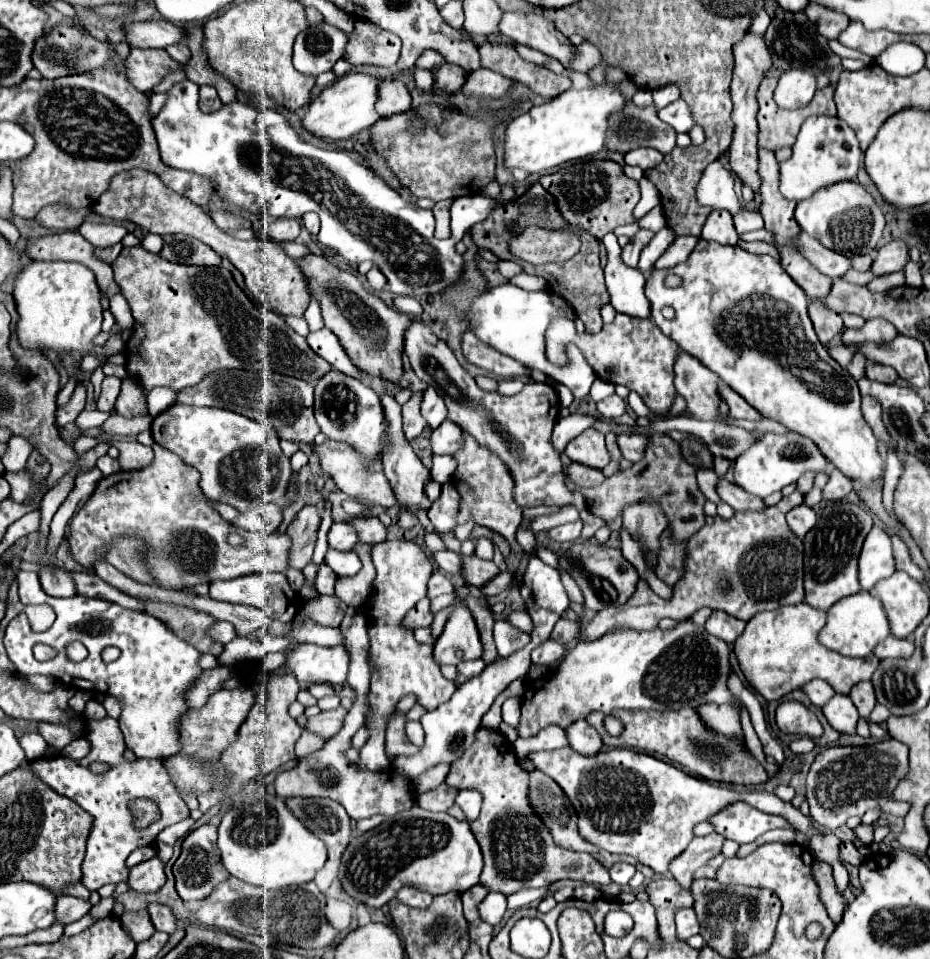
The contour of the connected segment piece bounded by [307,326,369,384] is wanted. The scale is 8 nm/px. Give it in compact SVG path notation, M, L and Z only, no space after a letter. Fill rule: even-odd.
M321 328L317 332L309 332L307 336L307 342L311 346L313 352L317 352L323 360L327 360L331 364L331 368L347 374L347 376L353 376L365 384L369 384L369 374L359 370L351 358L347 356L347 352L343 352L343 346L339 344L339 338L329 330L329 328Z

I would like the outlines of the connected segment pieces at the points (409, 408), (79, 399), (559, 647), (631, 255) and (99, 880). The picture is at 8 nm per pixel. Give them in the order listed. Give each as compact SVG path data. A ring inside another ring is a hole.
M415 392L413 398L402 406L403 431L407 440L417 438L421 434L421 430L425 428L425 420L419 414L421 400L423 400L423 392Z
M77 382L75 392L69 398L69 402L65 406L57 408L57 416L55 416L57 426L65 426L69 422L75 422L77 414L83 410L83 406L85 406L85 386L81 382Z
M549 638L543 644L539 644L539 648L533 650L531 660L535 664L553 664L553 662L557 662L565 654L565 650L567 650L567 644L561 644L557 640Z
M639 230L637 236L623 248L623 254L621 254L621 260L629 266L629 268L637 268L637 260L639 260L639 252L641 248L651 240L653 232L649 230Z
M109 716L105 720L89 720L84 738L93 744L91 754L87 758L73 760L67 756L53 756L53 758L39 758L35 762L29 762L27 766L49 788L53 788L61 796L75 800L79 806L83 806L83 810L87 810L93 816L91 834L87 840L87 856L81 864L81 870L83 884L90 891L97 891L106 884L127 881L129 876L129 870L125 866L127 856L135 848L149 846L163 828L179 820L185 820L189 816L189 808L185 800L175 792L161 760L139 758L137 762L127 762L123 758L125 742L117 720ZM91 762L109 764L109 772L101 776L93 774L89 770ZM137 798L153 800L159 806L161 814L159 820L149 824L147 828L137 828L135 816L129 810L129 804Z

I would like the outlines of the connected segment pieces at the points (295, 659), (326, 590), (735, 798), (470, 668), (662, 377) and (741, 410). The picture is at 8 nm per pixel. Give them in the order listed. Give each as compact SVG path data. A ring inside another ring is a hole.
M299 644L295 652L287 654L285 662L299 682L325 682L325 684L345 684L351 656L345 646L317 646Z
M323 562L323 564L319 566L317 576L315 576L315 588L319 590L319 594L321 595L334 595L334 586L335 572Z
M567 746L551 752L529 754L529 760L537 770L551 776L563 788L577 812L579 834L587 842L597 844L599 848L613 854L629 854L641 864L653 868L655 874L669 872L669 864L681 856L687 844L695 838L695 824L705 822L711 816L713 818L709 822L715 824L717 832L741 846L755 842L767 830L785 828L787 822L803 834L819 834L799 810L795 810L789 802L779 800L775 794L763 790L735 792L715 786L707 780L693 778L649 754L613 748L583 756ZM781 816L785 820L781 820Z
M479 658L479 660L465 660L463 664L457 664L457 668L459 668L459 674L461 674L459 680L457 680L457 684L461 684L461 682L477 676L479 672L483 672L485 664L483 664L483 660Z
M617 314L615 320L611 324L605 324L603 330L597 334L577 334L571 322L557 320L549 326L545 342L549 356L557 354L557 350L561 352L561 346L569 342L577 344L601 380L611 384L623 384L629 390L635 390L653 414L667 414L677 398L673 366L681 354L681 348L675 344L675 340L665 336L661 328L657 328L653 322L645 318Z
M721 386L721 396L723 400L729 404L729 416L733 418L745 418L745 420L753 420L753 422L759 422L763 420L761 412L755 410L745 398L741 398L737 392L733 392L729 386Z

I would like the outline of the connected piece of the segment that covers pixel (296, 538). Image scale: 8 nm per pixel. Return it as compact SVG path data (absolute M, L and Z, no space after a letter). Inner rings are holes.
M307 504L289 524L287 534L293 538L293 548L291 548L291 558L289 566L293 568L305 568L311 562L313 548L317 542L317 532L321 526L321 516L319 508Z

